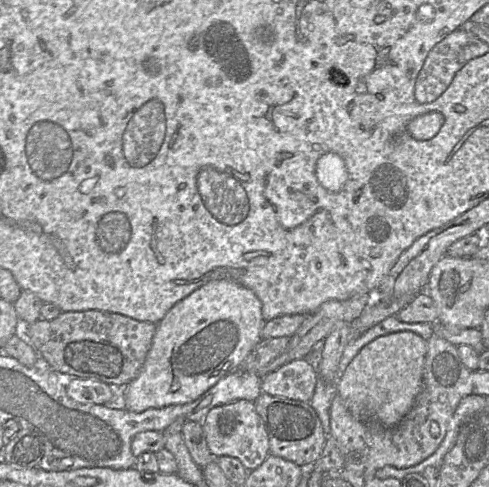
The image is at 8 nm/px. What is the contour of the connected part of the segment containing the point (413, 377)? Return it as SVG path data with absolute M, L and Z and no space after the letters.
M401 331L378 337L374 339L372 342L368 343L366 346L364 346L346 367L344 373L342 375L339 375L337 381L337 393L343 399L353 417L358 421L362 423L376 422L385 427L394 427L397 424L399 424L399 422L410 411L410 409L414 404L416 396L422 389L423 370L426 353L427 353L427 340L414 334L413 332Z

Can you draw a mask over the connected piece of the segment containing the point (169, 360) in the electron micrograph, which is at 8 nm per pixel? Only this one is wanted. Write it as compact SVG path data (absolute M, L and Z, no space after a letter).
M227 279L212 280L177 302L157 324L151 347L138 375L120 394L119 403L132 412L193 402L222 377L241 367L255 346L262 340L265 325L262 304L249 288Z

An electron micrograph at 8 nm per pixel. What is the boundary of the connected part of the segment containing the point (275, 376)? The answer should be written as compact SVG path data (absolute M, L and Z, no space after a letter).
M309 358L293 360L262 378L261 393L310 404L317 379Z

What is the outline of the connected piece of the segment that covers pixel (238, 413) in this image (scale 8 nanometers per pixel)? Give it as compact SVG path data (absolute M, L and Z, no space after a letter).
M240 399L216 406L207 413L201 424L208 449L215 459L222 456L235 457L251 471L270 455L268 433L253 401Z

